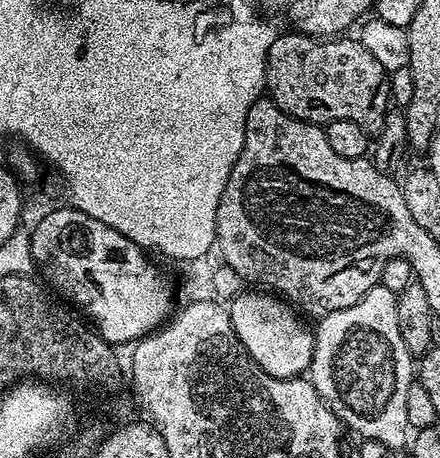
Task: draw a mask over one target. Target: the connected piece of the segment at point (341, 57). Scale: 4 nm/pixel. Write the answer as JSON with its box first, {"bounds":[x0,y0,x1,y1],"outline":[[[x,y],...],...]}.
{"bounds":[265,31,391,134],"outline":[[[290,31],[280,32],[273,39],[267,56],[267,75],[265,89],[272,101],[281,111],[293,115],[297,119],[307,121],[310,125],[326,127],[337,119],[349,119],[349,123],[357,123],[366,129],[368,134],[378,134],[383,125],[383,116],[389,111],[387,96],[391,93],[389,74],[386,69],[365,51],[358,39],[340,35],[330,39],[309,37],[305,33]]]}

